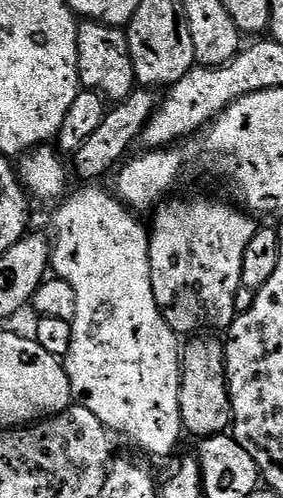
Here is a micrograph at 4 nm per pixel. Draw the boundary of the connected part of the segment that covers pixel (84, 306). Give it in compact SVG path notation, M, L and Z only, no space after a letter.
M109 192L107 197L98 197L98 205L86 205L86 209L74 209L74 213L57 213L53 214L54 220L54 237L52 236L52 252L50 254L50 264L52 266L53 276L64 279L64 283L72 283L72 289L76 291L76 315L72 322L74 327L74 334L72 335L72 347L70 348L70 356L65 358L64 364L66 367L66 374L70 380L72 387L72 398L77 404L88 407L88 411L92 411L92 415L96 415L96 419L100 419L100 423L104 423L106 428L113 431L115 434L123 433L126 437L131 437L132 440L138 441L139 445L154 457L166 457L178 445L178 440L184 437L184 430L182 427L182 412L180 411L180 387L182 386L182 349L180 348L180 337L172 331L172 327L168 327L168 323L164 319L164 315L159 311L156 303L156 295L152 295L152 271L150 270L150 235L149 232L137 221L139 218L127 206L123 205L118 200L113 192Z

